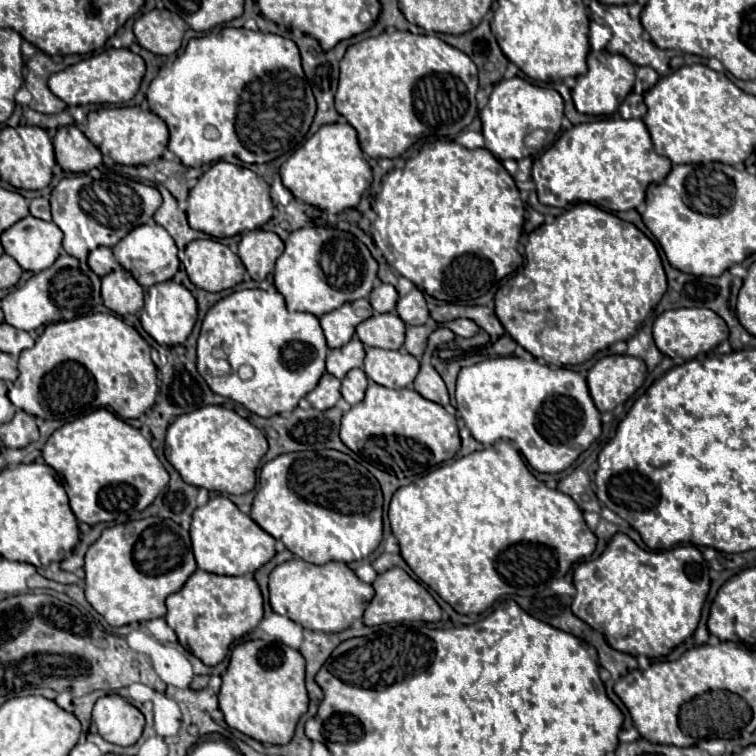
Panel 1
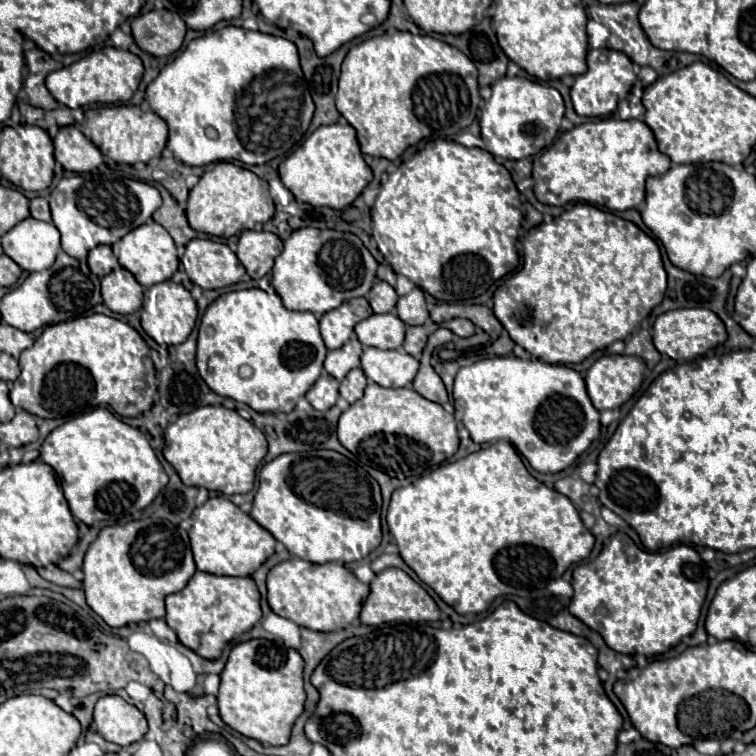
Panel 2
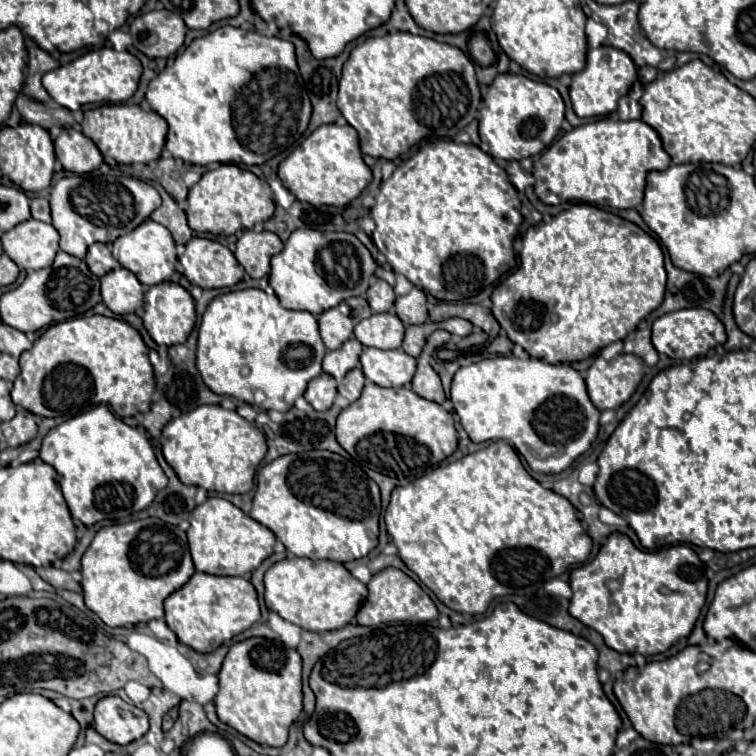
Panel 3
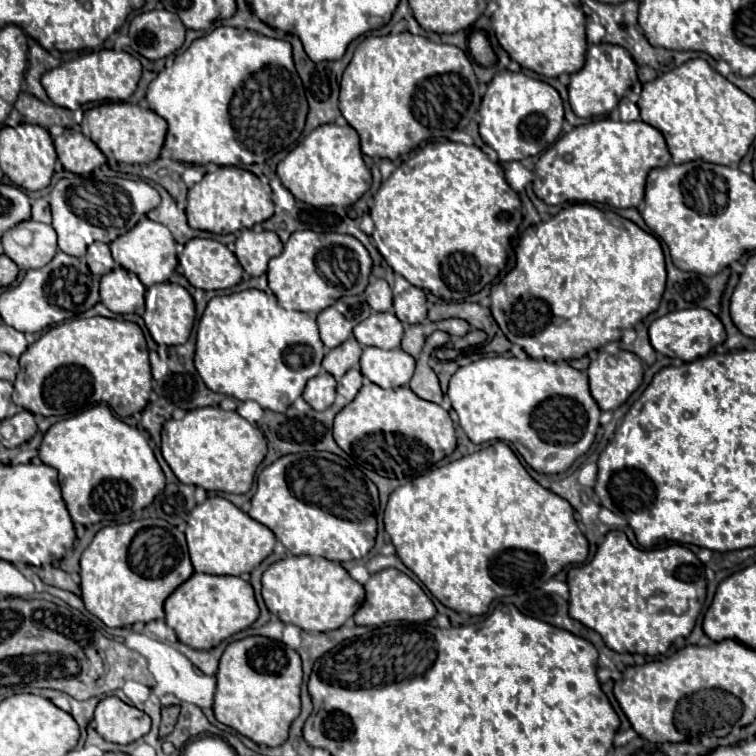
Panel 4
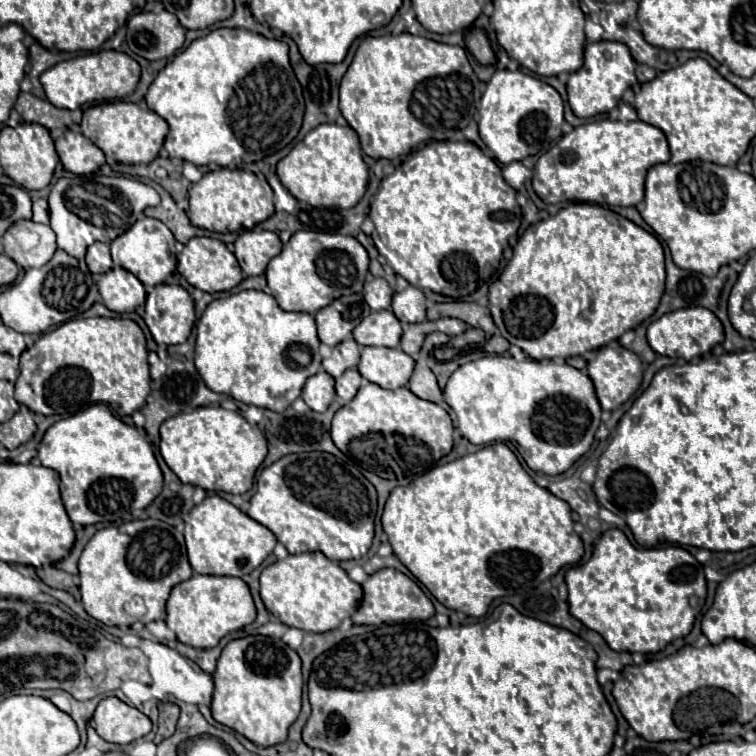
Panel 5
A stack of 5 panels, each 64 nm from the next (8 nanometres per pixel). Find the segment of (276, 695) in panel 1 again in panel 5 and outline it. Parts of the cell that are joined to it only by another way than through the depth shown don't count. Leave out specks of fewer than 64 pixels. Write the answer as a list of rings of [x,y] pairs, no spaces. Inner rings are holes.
[[[244,636],[228,642],[218,658],[212,696],[212,716],[216,722],[236,730],[256,746],[276,746],[286,740],[290,724],[302,708],[301,659],[282,640],[268,636]]]

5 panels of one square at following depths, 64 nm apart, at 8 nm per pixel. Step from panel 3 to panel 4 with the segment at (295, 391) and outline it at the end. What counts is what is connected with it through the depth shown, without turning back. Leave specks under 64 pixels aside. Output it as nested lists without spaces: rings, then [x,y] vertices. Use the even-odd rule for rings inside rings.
[[[242,290],[212,298],[197,327],[194,362],[204,384],[212,392],[234,396],[242,402],[254,400],[272,412],[286,412],[286,408],[302,394],[308,378],[320,372],[322,356],[322,340],[318,336],[316,318],[306,312],[280,308],[276,296],[262,290]]]

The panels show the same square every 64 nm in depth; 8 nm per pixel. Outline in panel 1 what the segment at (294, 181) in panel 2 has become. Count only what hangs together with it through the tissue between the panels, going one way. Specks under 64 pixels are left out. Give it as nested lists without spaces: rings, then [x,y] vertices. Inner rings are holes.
[[[336,122],[322,126],[314,136],[310,136],[280,166],[280,178],[296,200],[328,210],[330,214],[338,214],[346,208],[358,206],[364,190],[372,182],[372,170],[358,146],[354,128],[350,128],[350,124]]]

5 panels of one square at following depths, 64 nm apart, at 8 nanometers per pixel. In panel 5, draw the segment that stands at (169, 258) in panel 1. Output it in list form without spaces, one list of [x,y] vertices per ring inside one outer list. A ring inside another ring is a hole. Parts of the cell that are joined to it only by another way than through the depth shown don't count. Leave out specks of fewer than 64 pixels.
[[[148,216],[136,220],[130,230],[126,230],[110,244],[110,248],[114,264],[126,268],[128,272],[134,272],[134,276],[138,276],[138,280],[142,280],[146,286],[162,284],[176,270],[176,238],[160,220]]]

